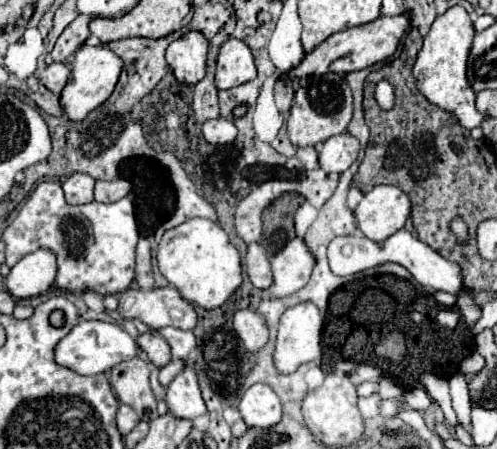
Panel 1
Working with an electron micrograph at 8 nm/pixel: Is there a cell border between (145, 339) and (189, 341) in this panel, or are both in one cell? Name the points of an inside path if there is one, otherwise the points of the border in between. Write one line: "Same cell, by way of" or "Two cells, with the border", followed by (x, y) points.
Two cells, with the border (158, 330), (158, 333), (169, 343), (171, 361)

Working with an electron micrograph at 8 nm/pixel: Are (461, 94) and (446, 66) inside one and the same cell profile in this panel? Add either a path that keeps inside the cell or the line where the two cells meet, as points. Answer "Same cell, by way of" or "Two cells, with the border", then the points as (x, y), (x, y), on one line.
Same cell, by way of (452, 92)

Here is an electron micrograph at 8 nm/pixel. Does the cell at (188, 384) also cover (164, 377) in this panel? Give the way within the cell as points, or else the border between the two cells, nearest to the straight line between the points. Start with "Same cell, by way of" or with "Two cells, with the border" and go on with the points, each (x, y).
Two cells, with the border (165, 388), (168, 388), (172, 379), (178, 373), (181, 373), (186, 359)

